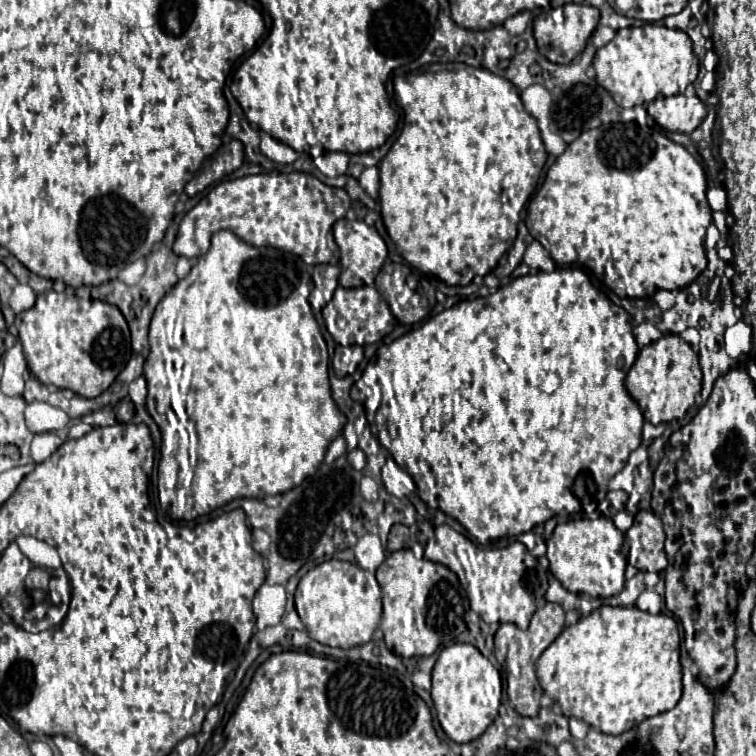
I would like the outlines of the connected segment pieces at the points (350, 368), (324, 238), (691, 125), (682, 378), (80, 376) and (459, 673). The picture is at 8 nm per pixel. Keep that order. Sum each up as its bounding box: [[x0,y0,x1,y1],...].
[[331,346,364,377],[174,171,350,265],[647,85,706,133],[626,333,702,425],[18,286,130,397],[432,643,502,743]]

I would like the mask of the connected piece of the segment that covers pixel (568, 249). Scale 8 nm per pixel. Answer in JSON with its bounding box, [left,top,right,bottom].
[525,121,712,299]

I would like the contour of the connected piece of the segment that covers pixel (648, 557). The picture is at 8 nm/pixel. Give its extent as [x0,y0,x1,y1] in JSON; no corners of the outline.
[625,511,668,571]

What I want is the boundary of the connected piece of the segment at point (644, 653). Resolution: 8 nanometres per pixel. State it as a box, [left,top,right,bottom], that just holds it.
[536,607,682,735]

